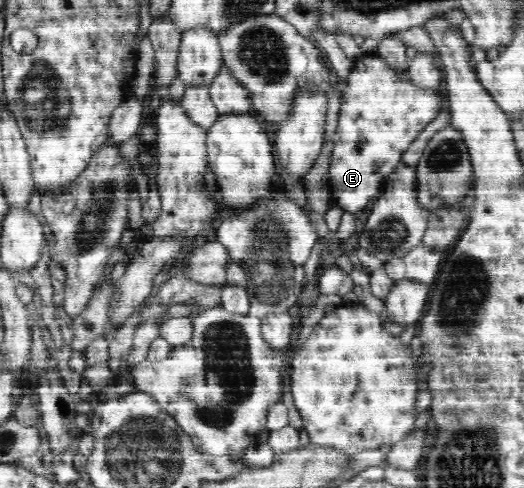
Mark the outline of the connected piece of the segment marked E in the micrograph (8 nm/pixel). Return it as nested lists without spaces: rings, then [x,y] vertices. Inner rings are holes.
[[[379,53],[355,58],[346,82],[328,183],[337,205],[343,211],[356,213],[380,195],[381,180],[401,165],[409,144],[437,118],[444,95],[417,88],[406,72],[399,75]]]

